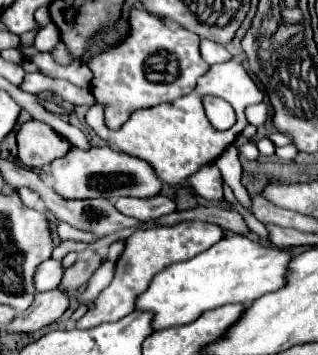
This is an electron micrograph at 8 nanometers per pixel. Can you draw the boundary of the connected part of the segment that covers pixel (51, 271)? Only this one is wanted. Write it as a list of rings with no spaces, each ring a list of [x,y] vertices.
[[[48,259],[44,263],[38,265],[36,269],[36,277],[34,277],[34,285],[36,285],[36,293],[44,293],[44,289],[56,289],[62,277],[62,267],[60,261]]]

